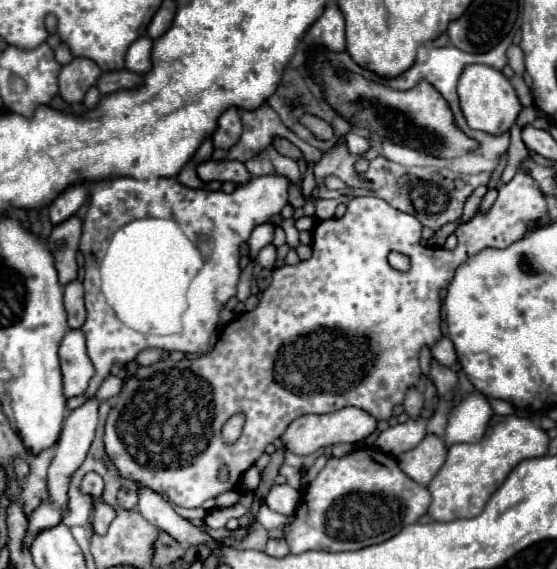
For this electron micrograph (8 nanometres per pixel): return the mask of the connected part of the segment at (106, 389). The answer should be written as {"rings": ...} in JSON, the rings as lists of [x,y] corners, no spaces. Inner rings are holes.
{"rings":[[[107,375],[107,379],[103,379],[103,383],[99,385],[97,393],[95,393],[89,401],[85,401],[81,407],[77,407],[75,411],[71,411],[69,417],[65,419],[63,431],[61,431],[61,439],[59,439],[57,449],[55,449],[55,457],[53,457],[53,461],[51,461],[51,465],[49,465],[49,471],[47,471],[47,499],[45,499],[35,511],[31,511],[29,523],[27,523],[27,535],[25,535],[25,539],[23,539],[23,547],[29,549],[31,543],[33,543],[33,539],[35,539],[35,535],[37,535],[39,531],[51,529],[51,527],[55,527],[55,525],[61,523],[63,515],[67,513],[67,489],[69,489],[71,475],[81,467],[81,463],[83,463],[83,459],[85,459],[85,455],[87,455],[87,451],[89,451],[89,445],[91,445],[91,441],[93,441],[93,437],[95,437],[97,409],[99,409],[99,405],[101,405],[103,401],[107,401],[107,399],[119,395],[121,387],[123,387],[123,381],[121,381],[119,377]]]}

